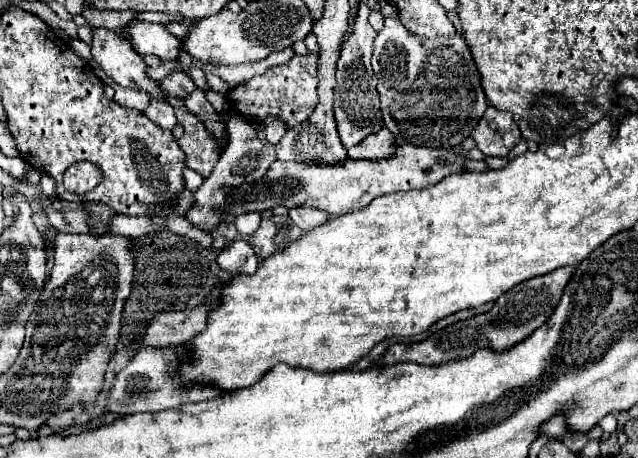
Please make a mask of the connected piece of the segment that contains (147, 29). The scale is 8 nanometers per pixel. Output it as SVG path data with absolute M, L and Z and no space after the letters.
M132 19L126 25L126 35L132 43L132 47L140 55L158 55L162 61L170 59L180 59L180 39L170 35L164 25L158 23L148 23L140 19Z

